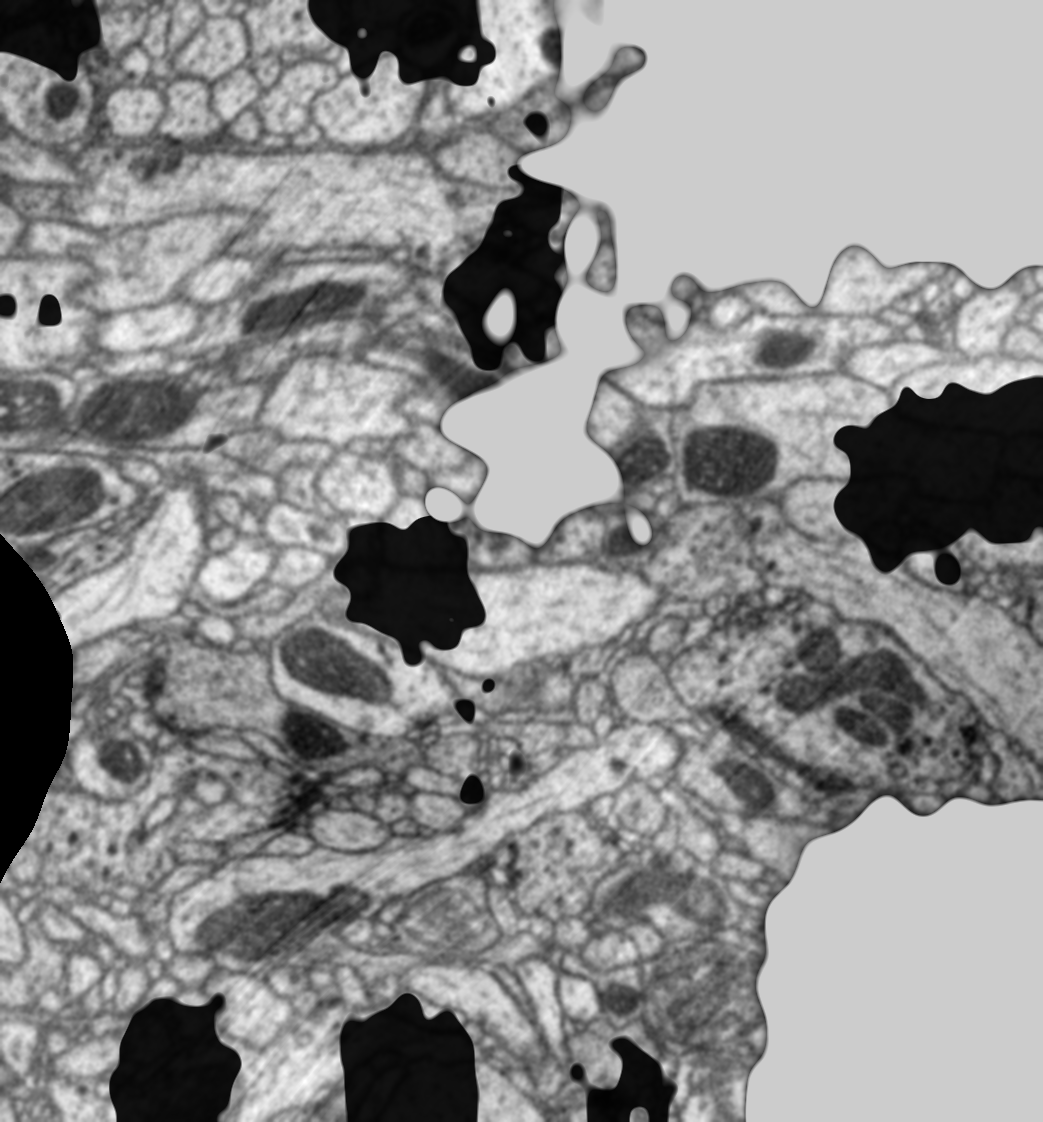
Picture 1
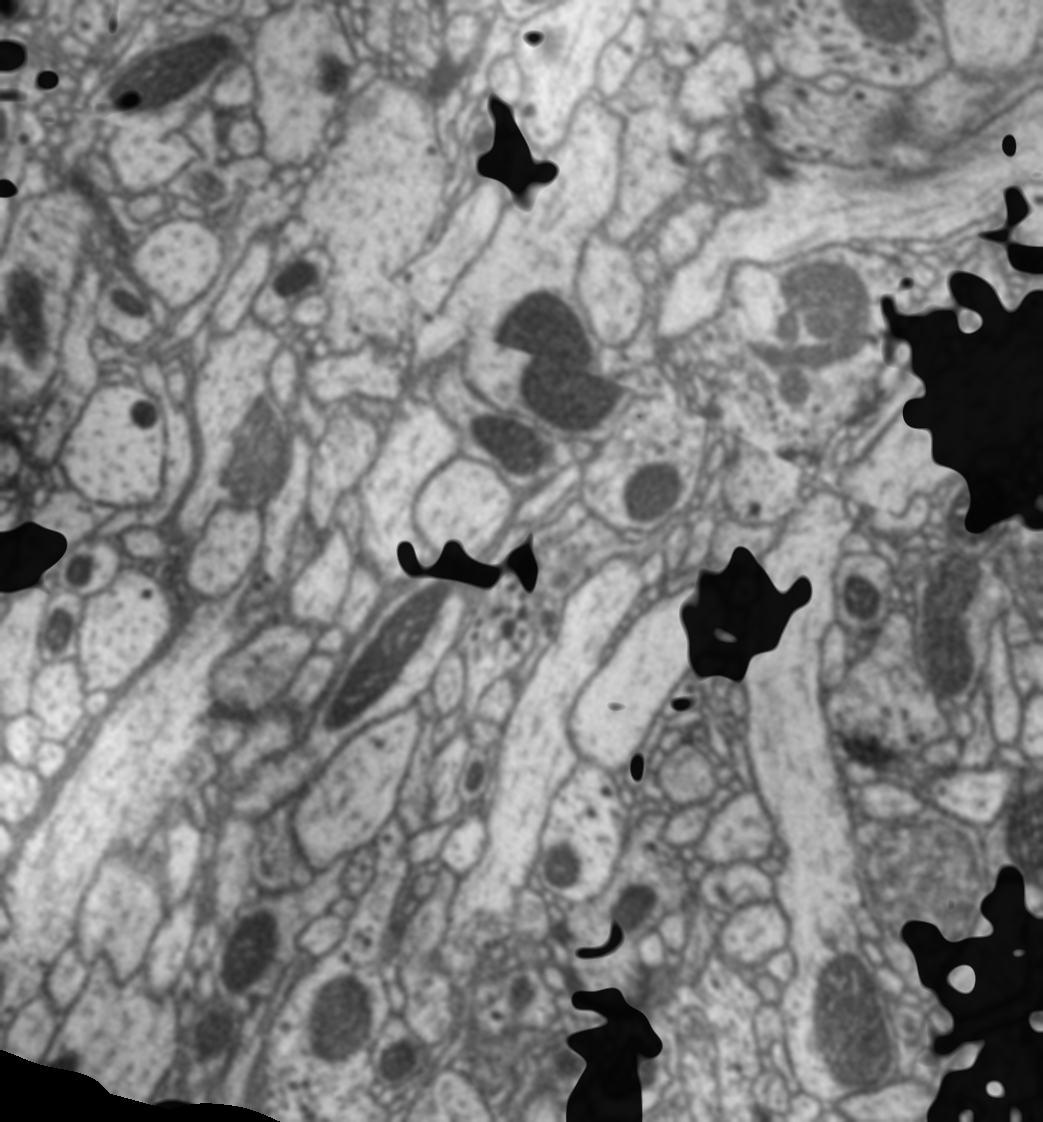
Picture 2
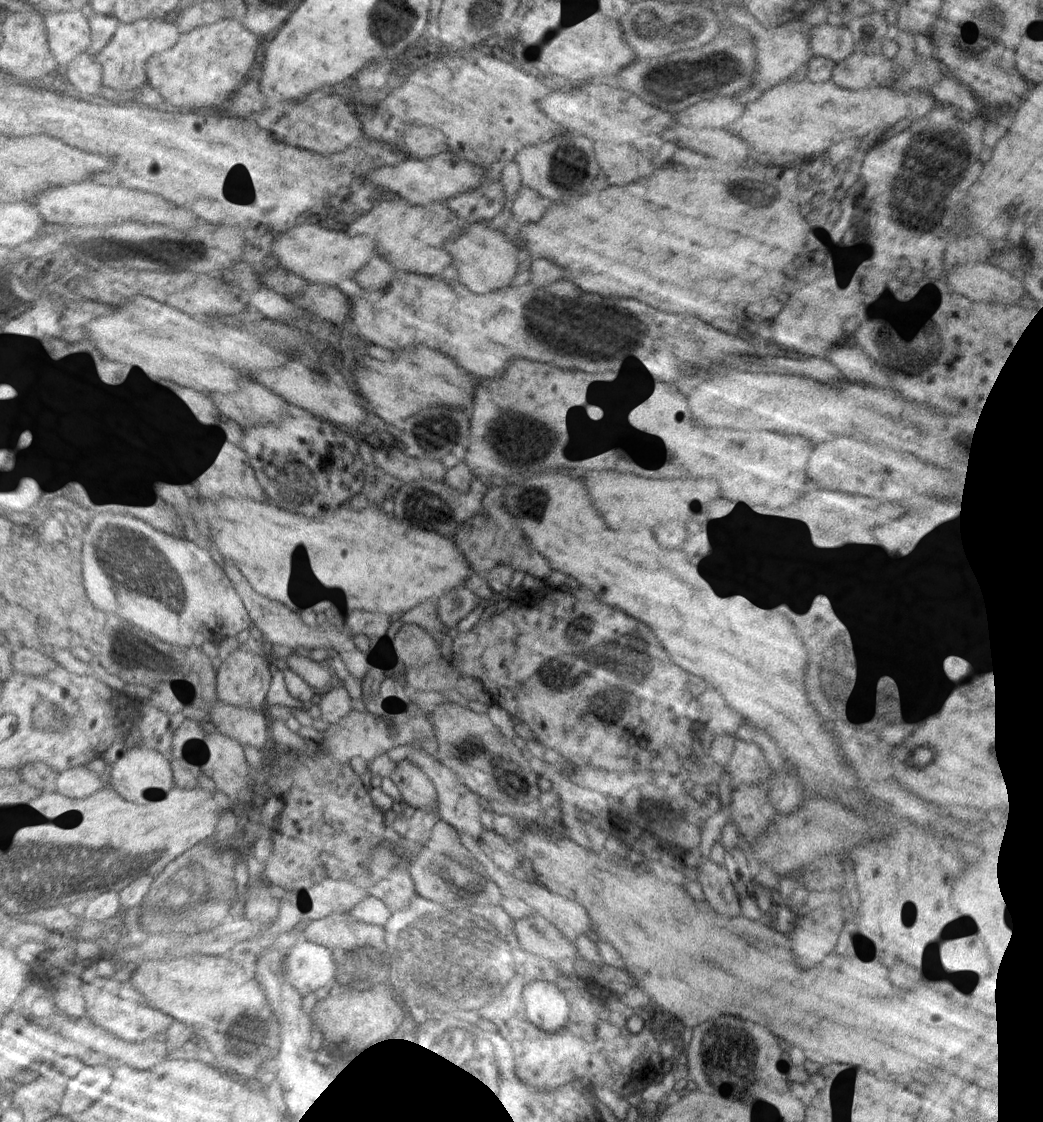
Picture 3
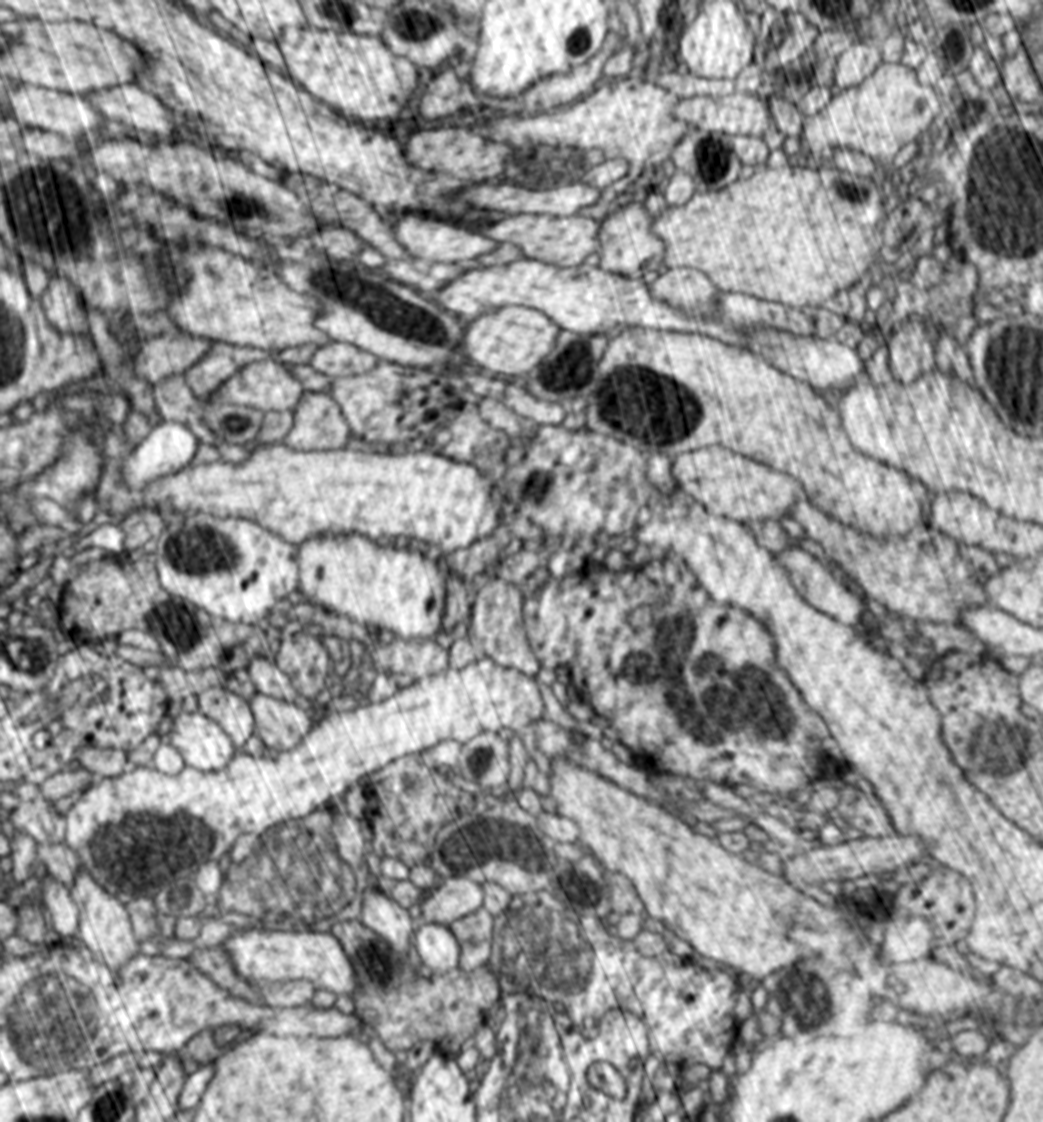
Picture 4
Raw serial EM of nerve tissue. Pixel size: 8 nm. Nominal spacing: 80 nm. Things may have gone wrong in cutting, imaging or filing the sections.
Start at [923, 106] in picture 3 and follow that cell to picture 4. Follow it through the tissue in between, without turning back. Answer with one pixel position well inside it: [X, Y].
[883, 112]

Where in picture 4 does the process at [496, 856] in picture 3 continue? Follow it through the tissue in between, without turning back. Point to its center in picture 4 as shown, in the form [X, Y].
[557, 829]

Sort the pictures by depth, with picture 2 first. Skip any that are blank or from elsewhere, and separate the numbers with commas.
2, 4, 1, 3

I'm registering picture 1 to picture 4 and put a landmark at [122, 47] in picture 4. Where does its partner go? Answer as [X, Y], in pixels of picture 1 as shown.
[174, 233]

